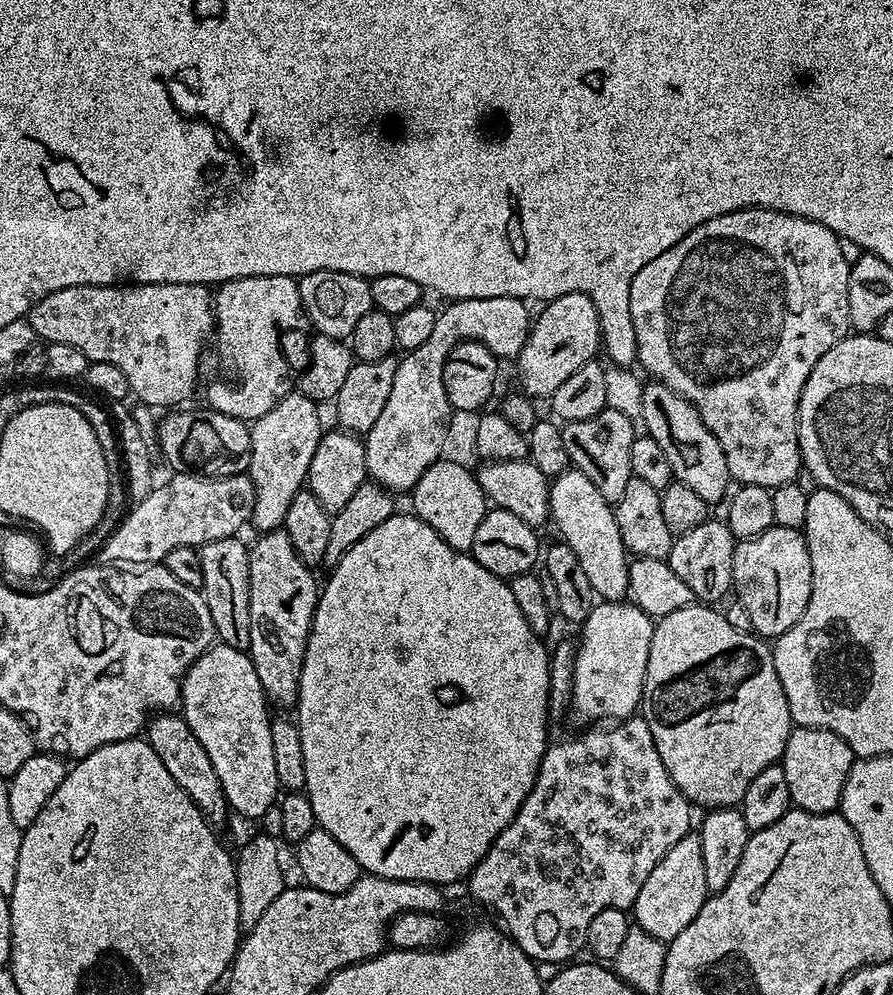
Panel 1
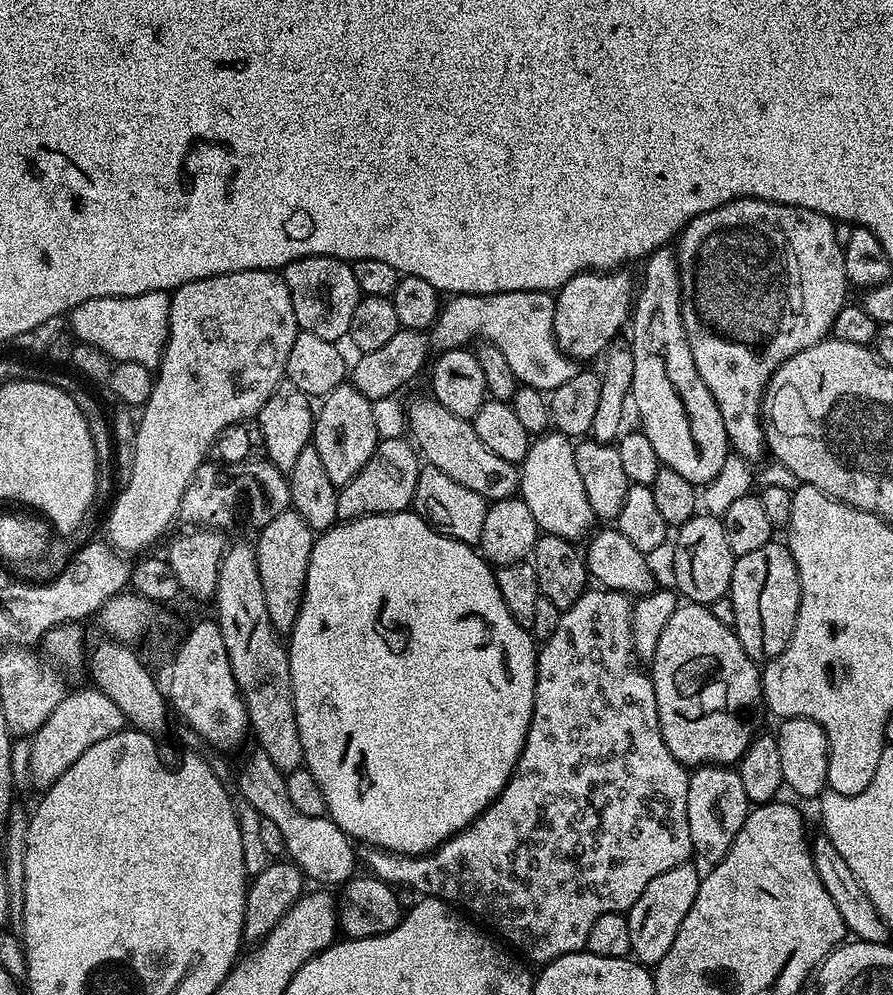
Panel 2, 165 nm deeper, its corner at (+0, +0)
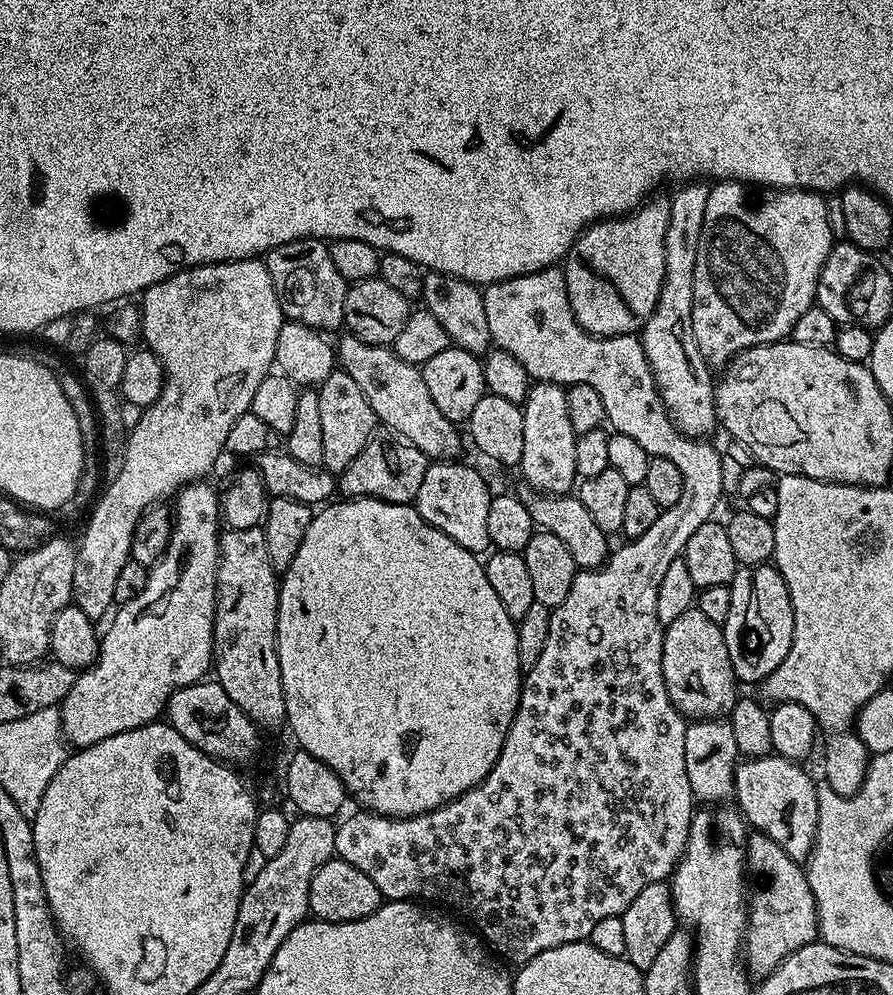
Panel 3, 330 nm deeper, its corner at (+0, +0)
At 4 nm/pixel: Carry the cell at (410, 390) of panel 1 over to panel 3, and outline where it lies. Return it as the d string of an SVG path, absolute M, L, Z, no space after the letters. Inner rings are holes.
M563 267L543 268L534 274L515 276L509 280L494 282L487 285L483 289L483 293L486 322L490 322L490 334L495 347L514 354L514 358L518 358L518 362L522 362L522 366L526 366L526 374L533 381L561 386L585 384L592 387L593 390L598 390L598 395L602 398L607 423L609 425L612 423L611 427L615 431L626 434L626 438L634 438L634 442L638 442L638 446L642 446L642 450L646 450L648 457L670 458L670 462L674 462L674 466L678 466L678 470L682 474L682 486L684 487L682 498L678 498L678 502L674 502L674 506L663 509L658 522L654 522L654 526L650 526L650 530L646 530L646 534L642 534L637 540L624 542L621 548L613 547L608 559L599 568L586 568L577 571L574 582L570 586L570 594L566 594L566 602L562 602L557 608L552 609L550 638L546 638L546 647L542 649L542 654L538 657L538 662L534 662L532 669L523 673L518 710L514 714L512 725L506 734L506 742L498 754L498 762L494 762L490 774L486 774L484 781L471 788L469 792L463 792L459 798L450 801L449 804L444 804L440 808L423 812L417 816L397 818L395 816L378 816L375 812L367 810L356 810L360 812L354 813L353 816L345 815L336 824L336 856L350 862L350 866L362 870L362 874L366 874L370 878L370 882L374 882L374 886L378 886L381 897L388 900L417 900L420 902L437 900L440 904L449 904L454 911L461 912L465 916L463 919L505 961L513 960L513 965L519 966L546 950L554 950L554 946L566 946L587 941L590 930L594 930L594 926L598 922L602 922L602 918L623 916L625 910L630 906L630 902L634 902L634 898L638 898L638 894L642 894L642 890L646 890L646 886L667 881L684 852L694 811L694 797L690 790L690 778L686 778L686 738L684 737L686 720L670 702L670 694L666 690L666 682L662 674L664 628L658 622L658 585L662 583L662 578L666 575L670 562L681 559L686 542L690 542L694 530L698 530L698 526L702 526L707 520L713 519L717 515L715 513L716 507L719 506L720 495L724 492L724 464L720 461L715 446L708 444L712 442L695 436L684 436L674 426L674 422L669 418L666 406L662 402L660 391L656 388L654 374L650 370L650 362L646 358L644 345L641 344L639 335L591 336L586 330L582 330L582 326L578 326L578 322L570 310L570 298L566 294L566 278Z

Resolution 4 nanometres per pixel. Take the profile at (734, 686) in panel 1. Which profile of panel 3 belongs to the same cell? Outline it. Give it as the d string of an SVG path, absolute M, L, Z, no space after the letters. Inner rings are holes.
M694 606L664 628L662 674L670 702L685 718L720 718L731 713L737 702L738 681L732 669L730 654L726 650L724 629L721 625L710 622L710 618L706 618L706 614Z

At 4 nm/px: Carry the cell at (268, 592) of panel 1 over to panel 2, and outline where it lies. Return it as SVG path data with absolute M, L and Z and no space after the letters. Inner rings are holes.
M291 510L278 514L274 522L270 522L265 528L259 529L260 537L254 540L256 560L258 566L258 578L262 580L262 598L266 600L266 614L270 616L270 622L276 628L277 633L291 633L296 625L296 619L300 613L300 600L304 597L304 583L306 582L306 570L312 553L312 541L314 533L297 512Z

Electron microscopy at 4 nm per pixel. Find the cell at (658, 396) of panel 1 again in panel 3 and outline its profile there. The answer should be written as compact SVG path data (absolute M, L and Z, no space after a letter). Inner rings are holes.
M697 178L681 183L677 188L680 189L668 200L670 222L666 222L666 274L662 278L658 306L654 306L654 314L650 314L639 337L641 344L644 345L646 358L650 362L656 388L660 391L660 397L674 426L684 436L708 438L711 437L711 432L717 431L718 428L716 385L713 369L705 362L698 350L698 342L694 338L692 315L694 314L694 262L698 262L698 242L702 238L702 222L706 222L706 201L710 199L712 184Z

